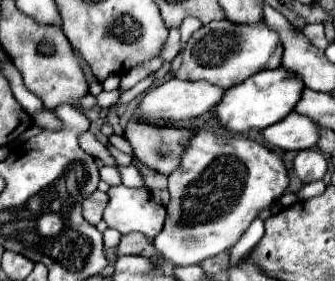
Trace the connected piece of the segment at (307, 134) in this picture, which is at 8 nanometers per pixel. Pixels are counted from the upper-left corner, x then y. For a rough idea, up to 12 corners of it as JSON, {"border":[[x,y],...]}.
{"border":[[293,111],[263,129],[267,145],[283,151],[317,147],[319,125]]}

